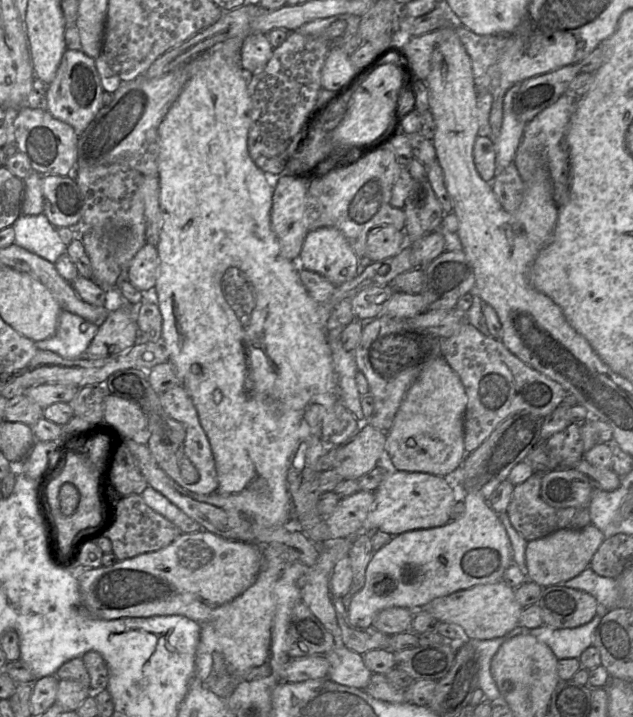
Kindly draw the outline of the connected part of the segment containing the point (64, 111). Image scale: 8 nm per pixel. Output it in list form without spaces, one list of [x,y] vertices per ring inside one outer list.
[[[67,49],[61,59],[55,78],[47,86],[45,109],[56,119],[70,125],[79,135],[95,118],[102,105],[101,79],[95,60],[81,50]]]

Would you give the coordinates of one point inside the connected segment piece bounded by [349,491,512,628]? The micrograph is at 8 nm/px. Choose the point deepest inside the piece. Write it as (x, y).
(415, 567)

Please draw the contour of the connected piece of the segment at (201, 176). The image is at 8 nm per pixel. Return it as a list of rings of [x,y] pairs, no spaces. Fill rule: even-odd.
[[[202,56],[203,61],[199,62],[197,71],[184,85],[179,96],[175,102],[169,108],[167,114],[163,118],[162,122],[158,127],[158,182],[159,182],[159,207],[161,210],[163,225],[161,228],[159,241],[156,245],[159,266],[158,266],[158,277],[155,284],[156,296],[157,296],[157,306],[162,316],[162,345],[168,353],[168,362],[170,362],[177,372],[177,377],[179,378],[180,385],[185,388],[189,397],[191,398],[200,420],[200,424],[208,438],[210,447],[213,453],[213,458],[215,461],[215,467],[217,472],[218,487],[216,493],[221,495],[223,498],[227,499],[230,503],[234,505],[241,513],[247,516],[251,521],[256,524],[266,527],[274,528],[281,527],[284,525],[295,525],[294,520],[294,510],[292,504],[292,498],[289,491],[288,485],[288,472],[292,465],[292,454],[298,448],[301,442],[305,441],[308,434],[309,428],[307,423],[304,420],[304,414],[306,408],[311,403],[318,403],[324,405],[325,407],[332,406],[338,399],[338,389],[337,389],[337,378],[333,367],[331,349],[327,340],[327,321],[329,318],[329,312],[327,308],[323,305],[316,302],[307,292],[304,285],[302,284],[299,276],[300,267],[297,262],[286,259],[281,254],[280,245],[277,240],[277,237],[271,226],[271,208],[272,208],[272,197],[273,197],[273,187],[271,179],[267,179],[264,172],[256,166],[256,164],[251,159],[248,152],[248,132],[251,124],[251,99],[248,92],[248,76],[247,72],[243,70],[242,66],[238,65],[228,65],[224,58],[220,56]]]

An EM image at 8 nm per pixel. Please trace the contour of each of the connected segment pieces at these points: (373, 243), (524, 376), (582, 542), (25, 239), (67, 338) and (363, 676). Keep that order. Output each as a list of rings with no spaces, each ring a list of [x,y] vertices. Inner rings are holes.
[[[383,225],[369,231],[366,241],[367,257],[372,262],[382,261],[401,251],[405,231],[391,225]]]
[[[464,322],[459,332],[449,338],[440,338],[441,356],[459,376],[467,395],[464,424],[466,453],[476,450],[506,418],[517,412],[530,412],[545,418],[564,400],[567,391],[556,381],[533,369],[512,354],[499,339],[485,336],[473,325]]]
[[[593,524],[579,529],[561,529],[548,536],[527,542],[525,565],[527,578],[542,588],[570,580],[589,565],[592,557],[605,540],[603,533]]]
[[[44,213],[32,216],[21,214],[12,226],[15,244],[53,264],[66,252],[67,246]]]
[[[62,310],[55,334],[45,340],[36,341],[35,344],[38,349],[52,351],[66,359],[81,358],[98,328],[99,326],[82,317]]]
[[[337,645],[325,656],[330,663],[330,680],[362,690],[368,685],[372,672],[366,667],[361,654]]]

